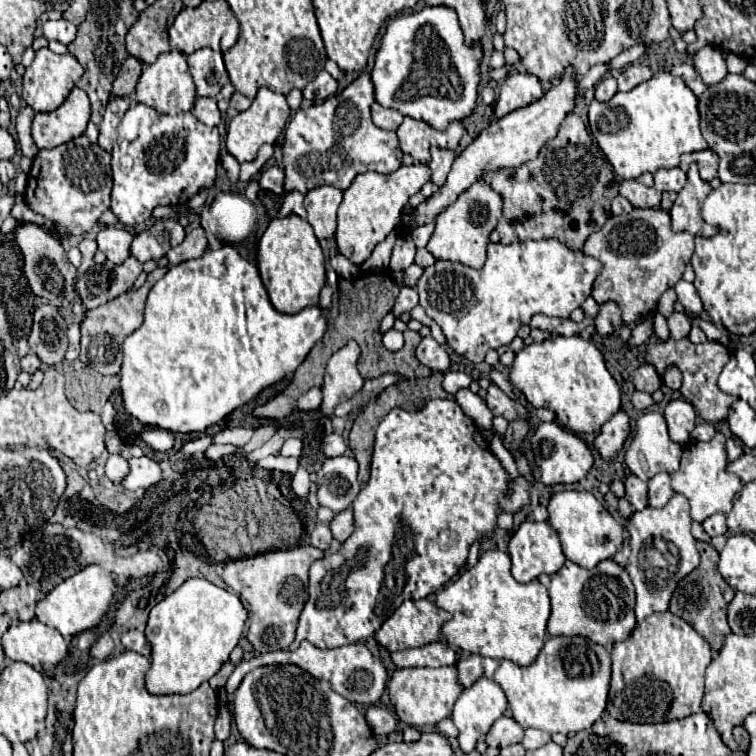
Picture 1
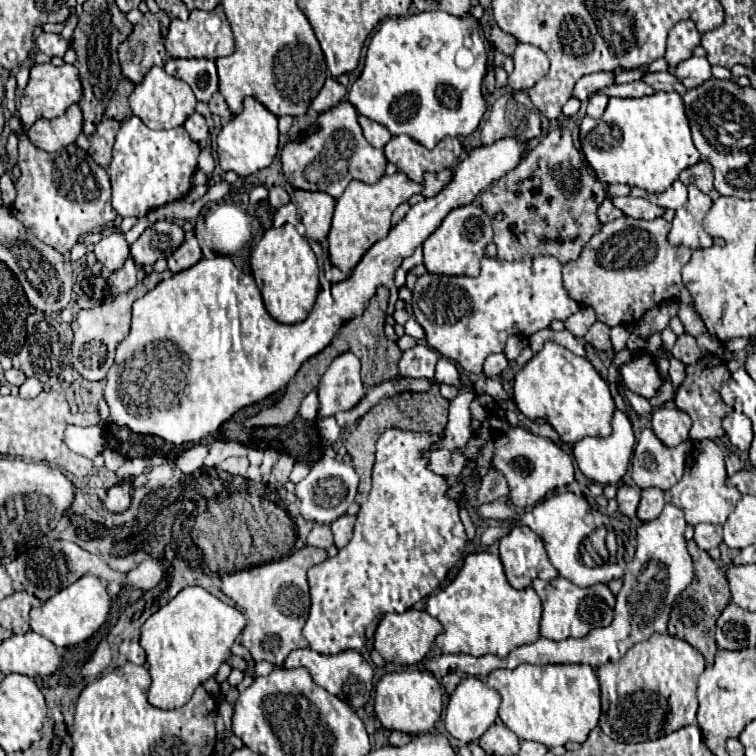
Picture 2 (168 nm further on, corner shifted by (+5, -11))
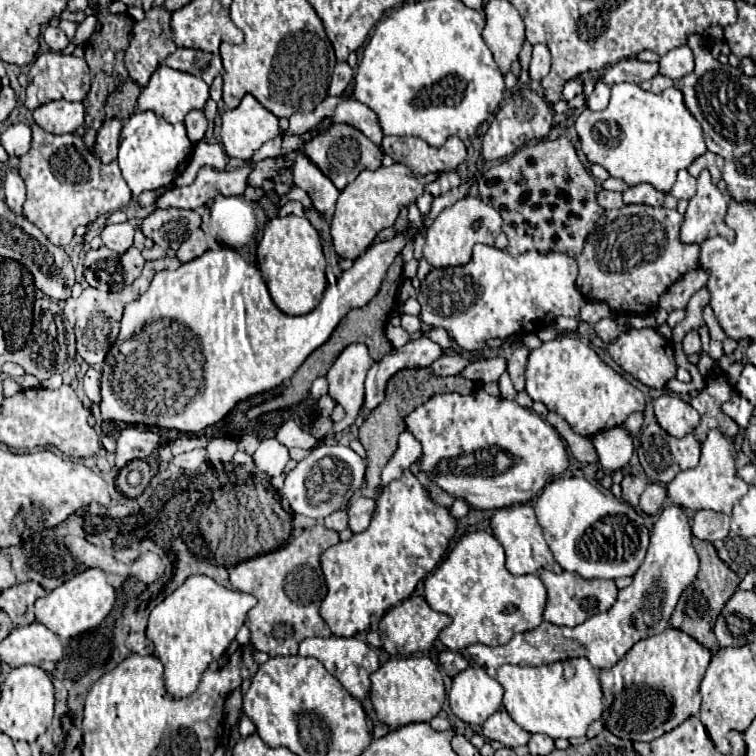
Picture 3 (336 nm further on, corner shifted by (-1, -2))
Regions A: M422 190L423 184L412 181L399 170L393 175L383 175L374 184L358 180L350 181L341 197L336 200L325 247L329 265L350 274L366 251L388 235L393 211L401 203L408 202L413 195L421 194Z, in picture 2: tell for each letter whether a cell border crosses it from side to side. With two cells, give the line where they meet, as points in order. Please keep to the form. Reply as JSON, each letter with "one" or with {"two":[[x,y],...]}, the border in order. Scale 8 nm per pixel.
{"A":"one"}

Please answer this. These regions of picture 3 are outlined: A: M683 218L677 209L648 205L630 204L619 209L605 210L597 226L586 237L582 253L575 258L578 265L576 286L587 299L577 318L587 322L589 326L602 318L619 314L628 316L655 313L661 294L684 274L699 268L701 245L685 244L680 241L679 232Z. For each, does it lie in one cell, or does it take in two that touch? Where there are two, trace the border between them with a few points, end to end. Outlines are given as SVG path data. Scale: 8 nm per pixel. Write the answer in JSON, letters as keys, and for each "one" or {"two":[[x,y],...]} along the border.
{"A":{"two":[[587,301],[590,298],[603,301],[614,315]]}}

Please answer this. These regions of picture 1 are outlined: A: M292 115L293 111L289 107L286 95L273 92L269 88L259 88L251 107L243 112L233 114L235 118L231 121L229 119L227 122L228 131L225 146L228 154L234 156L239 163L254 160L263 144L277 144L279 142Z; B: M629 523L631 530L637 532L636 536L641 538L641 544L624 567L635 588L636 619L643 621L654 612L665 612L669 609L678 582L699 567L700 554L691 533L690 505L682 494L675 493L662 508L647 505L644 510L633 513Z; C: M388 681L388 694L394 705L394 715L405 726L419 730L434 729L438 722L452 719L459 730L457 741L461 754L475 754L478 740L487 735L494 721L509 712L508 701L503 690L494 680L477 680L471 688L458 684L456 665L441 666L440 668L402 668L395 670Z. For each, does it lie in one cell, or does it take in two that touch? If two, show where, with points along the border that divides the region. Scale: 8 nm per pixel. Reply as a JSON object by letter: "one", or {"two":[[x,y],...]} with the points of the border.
{"A":"one","B":"one","C":{"two":[[464,689],[452,705],[452,718]]}}

